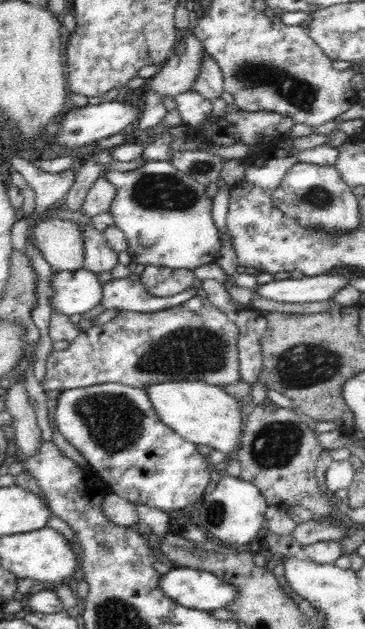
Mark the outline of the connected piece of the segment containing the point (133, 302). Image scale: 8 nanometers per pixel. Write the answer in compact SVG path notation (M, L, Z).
M133 274L125 279L111 280L103 283L103 299L99 305L82 315L82 326L91 323L94 318L105 311L115 310L118 312L155 312L169 310L177 307L193 297L202 295L199 285L170 297L156 297L147 293L143 285Z

